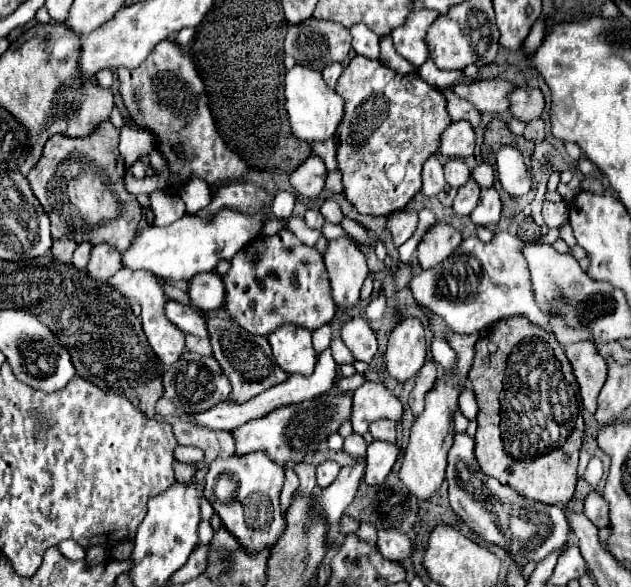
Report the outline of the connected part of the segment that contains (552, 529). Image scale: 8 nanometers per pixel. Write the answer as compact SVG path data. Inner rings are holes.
M456 434L454 444L448 454L446 468L450 506L452 510L468 524L468 528L478 534L484 542L498 544L508 554L524 566L526 562L544 560L554 548L566 542L570 526L562 512L562 506L538 504L536 500L526 500L518 496L510 486L486 476L478 468L478 460L474 456L474 440L468 434Z

